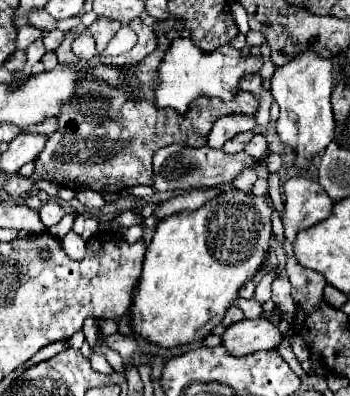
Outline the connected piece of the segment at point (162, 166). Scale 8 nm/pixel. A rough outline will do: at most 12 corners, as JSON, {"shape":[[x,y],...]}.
{"shape":[[268,142],[246,152],[166,146],[154,156],[156,192],[232,186]]}

